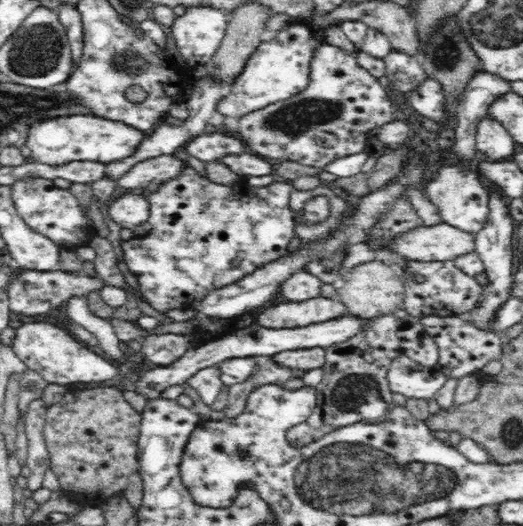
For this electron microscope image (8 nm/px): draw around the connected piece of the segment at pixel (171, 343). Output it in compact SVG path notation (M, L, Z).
M167 333L153 335L140 340L140 352L144 359L158 366L167 366L185 355L189 349L189 339L185 335Z

